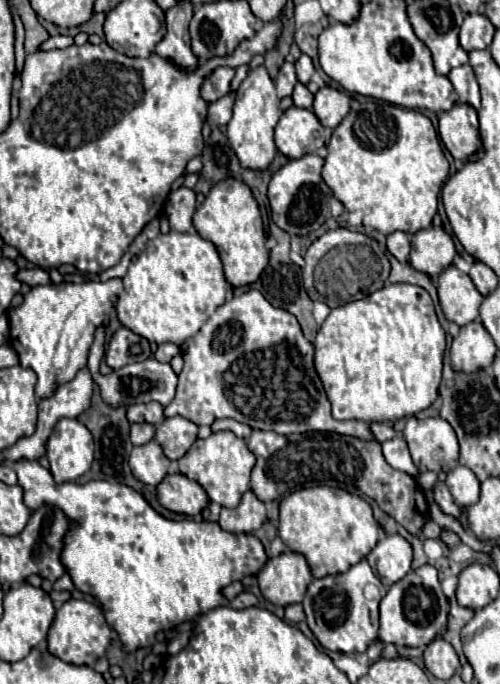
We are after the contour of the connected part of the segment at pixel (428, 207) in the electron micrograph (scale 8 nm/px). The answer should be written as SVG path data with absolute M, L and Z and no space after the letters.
M352 95L352 109L334 129L326 151L322 179L348 211L364 211L364 227L388 235L392 231L414 233L432 225L432 217L438 209L438 195L448 177L448 161L438 143L436 129L424 113L376 101L374 97Z

